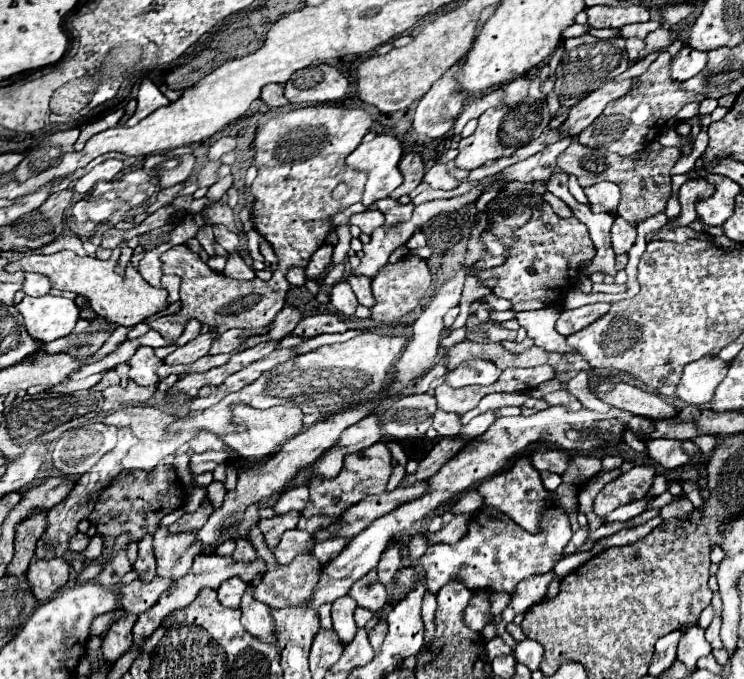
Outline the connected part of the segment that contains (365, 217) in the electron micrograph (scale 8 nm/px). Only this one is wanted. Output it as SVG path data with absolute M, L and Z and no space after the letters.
M368 209L364 213L356 213L350 219L350 225L358 225L362 229L362 233L366 233L366 235L370 235L382 223L384 223L384 215L380 215L378 209Z

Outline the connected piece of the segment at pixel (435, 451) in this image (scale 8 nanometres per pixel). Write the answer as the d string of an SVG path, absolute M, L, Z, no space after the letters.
M442 437L442 439L432 447L432 451L420 461L416 473L406 475L406 477L400 481L400 485L408 487L408 483L414 485L414 483L418 483L418 481L422 481L422 479L432 477L446 461L450 461L450 459L460 451L462 445L464 445L464 443L462 443L458 437Z

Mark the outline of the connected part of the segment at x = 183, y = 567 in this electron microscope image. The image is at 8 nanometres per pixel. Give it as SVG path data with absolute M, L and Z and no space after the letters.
M160 527L154 533L154 555L156 555L156 563L158 563L158 577L170 579L170 581L178 581L180 577L184 577L190 567L192 561L198 553L198 543L194 539L194 533L168 533L168 529Z

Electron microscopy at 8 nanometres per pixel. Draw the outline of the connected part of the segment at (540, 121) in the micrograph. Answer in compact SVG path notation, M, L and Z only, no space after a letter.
M544 99L534 101L532 105L524 105L524 103L514 103L514 105L498 105L494 109L488 109L480 115L478 119L478 127L470 137L462 137L458 143L458 157L454 159L454 165L458 169L476 169L480 165L484 165L490 159L500 159L500 157L508 157L512 155L518 147L530 143L530 139L542 135L542 131L548 127L550 123L550 111Z

